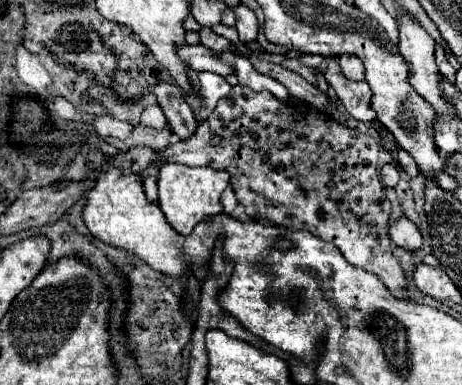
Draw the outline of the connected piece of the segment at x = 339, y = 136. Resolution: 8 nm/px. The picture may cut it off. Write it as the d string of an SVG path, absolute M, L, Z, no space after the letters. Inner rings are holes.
M242 87L240 95L220 99L210 119L200 123L190 139L168 145L162 151L152 151L146 145L132 147L126 153L114 155L110 159L110 165L118 167L124 175L140 175L152 163L182 163L190 167L212 167L228 171L232 177L232 189L238 201L244 205L248 217L258 219L260 223L310 231L318 239L332 241L348 263L378 275L394 297L404 299L406 275L396 257L392 255L390 237L386 233L390 221L390 201L384 195L384 187L380 185L380 177L376 171L378 151L380 145L376 143L376 139L358 133L346 125L340 125L324 111L316 111L298 103L284 105L268 91L256 93L248 87ZM213 135L220 137L220 143L215 145L210 142Z

